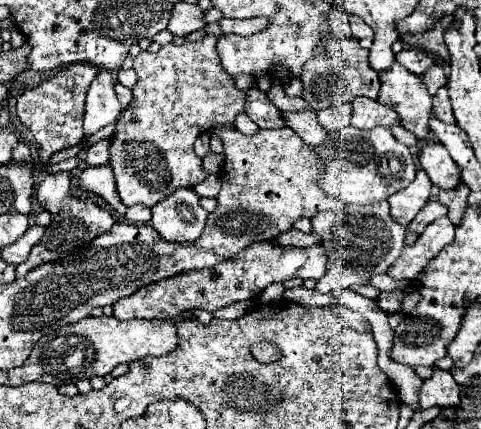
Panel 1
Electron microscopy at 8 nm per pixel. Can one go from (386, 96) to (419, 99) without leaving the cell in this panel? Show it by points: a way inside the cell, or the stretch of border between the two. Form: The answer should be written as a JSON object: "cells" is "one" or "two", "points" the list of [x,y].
{"cells":"one","points":[[401,97]]}

